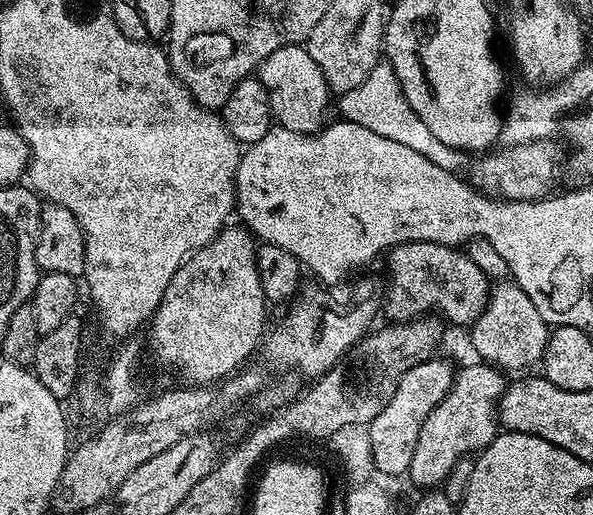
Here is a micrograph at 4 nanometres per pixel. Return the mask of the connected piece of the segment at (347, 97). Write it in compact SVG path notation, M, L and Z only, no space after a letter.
M387 61L377 63L363 83L349 92L340 94L338 98L340 116L347 121L357 122L360 126L368 127L377 135L392 139L395 143L411 148L419 155L426 156L431 162L436 163L449 172L460 170L462 154L460 150L453 149L440 142L435 135L428 130L427 125L419 119L414 108L408 103L403 95L402 85L394 68Z

